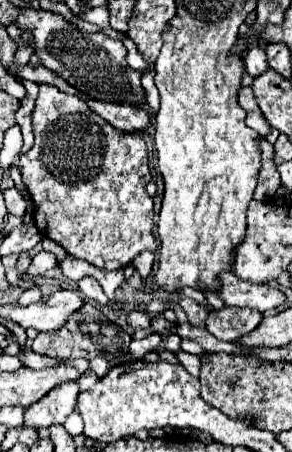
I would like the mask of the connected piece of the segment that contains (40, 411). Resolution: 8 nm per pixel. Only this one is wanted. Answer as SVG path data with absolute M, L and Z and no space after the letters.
M78 383L74 385L60 385L58 389L52 389L42 401L30 405L30 409L24 411L24 423L22 427L50 427L50 425L62 425L66 417L74 411L78 397Z

